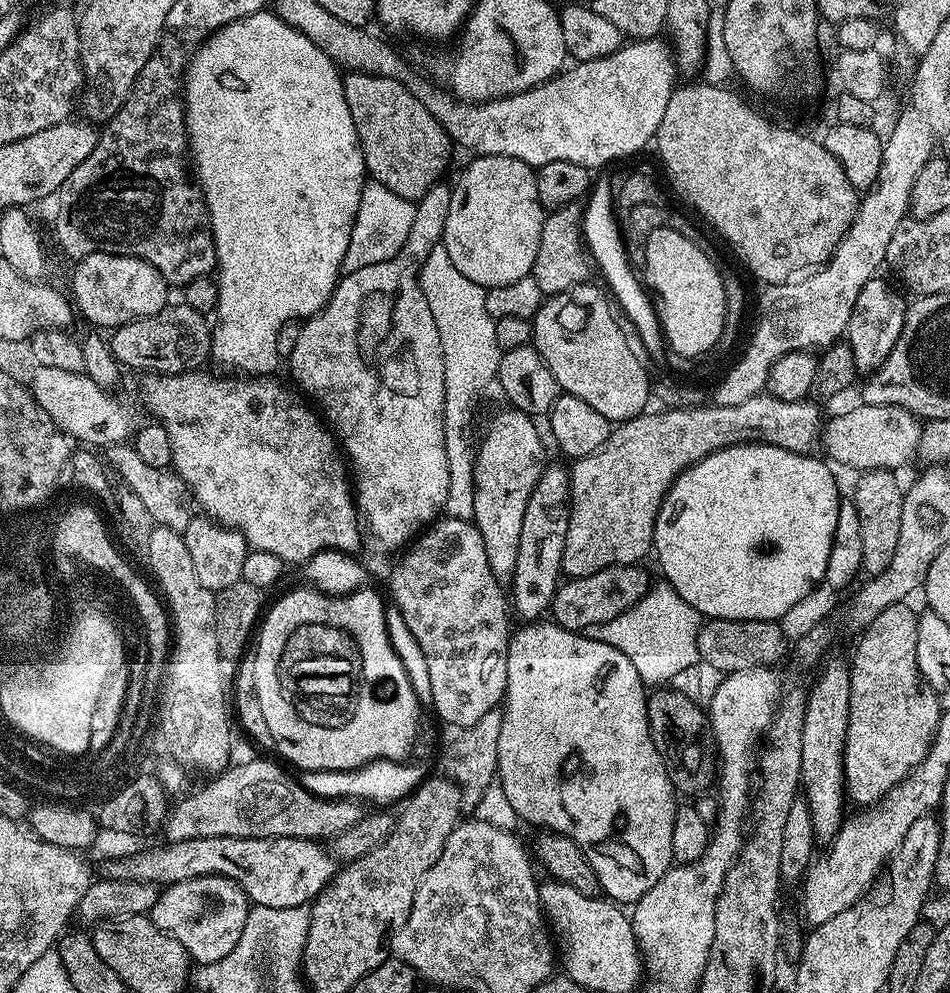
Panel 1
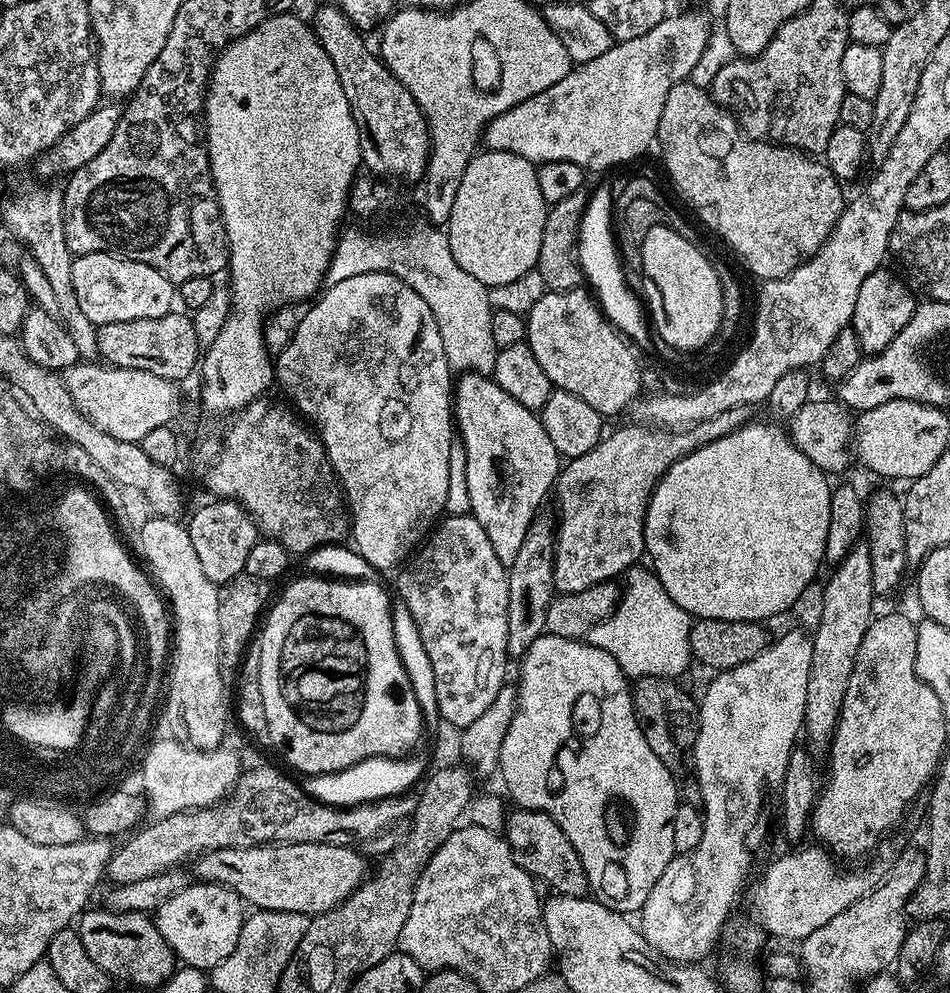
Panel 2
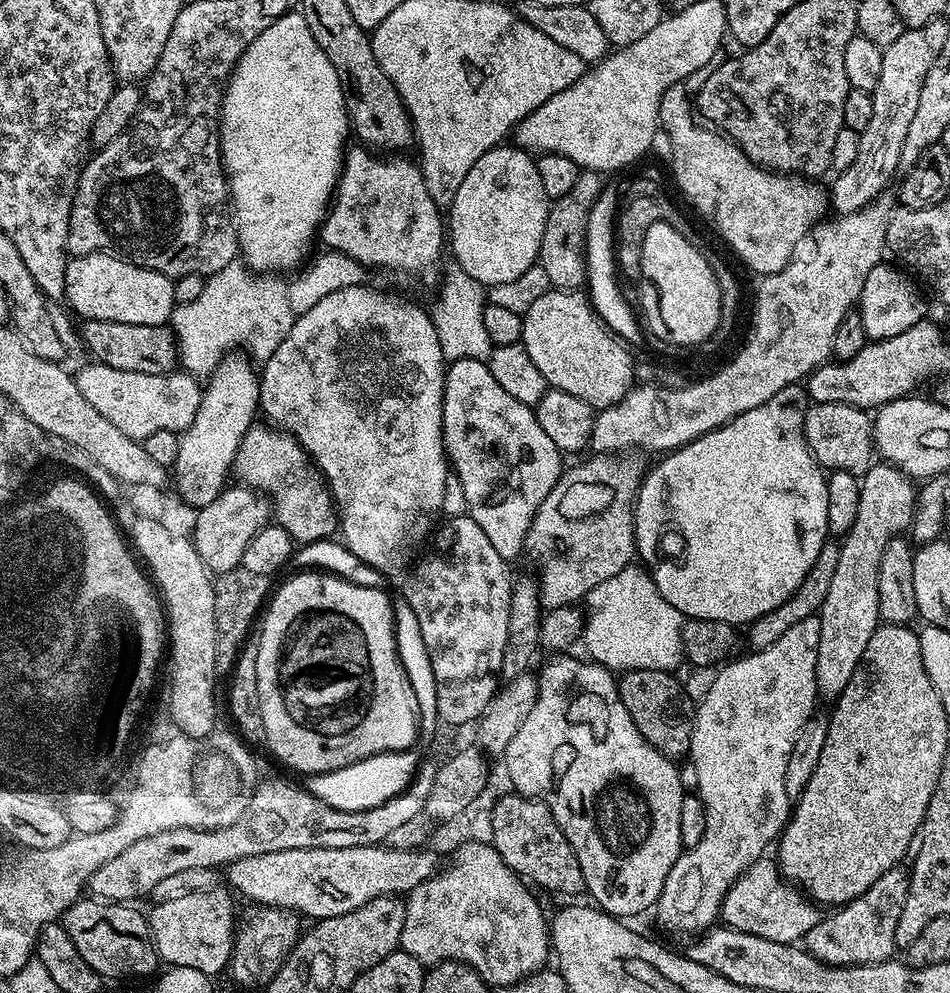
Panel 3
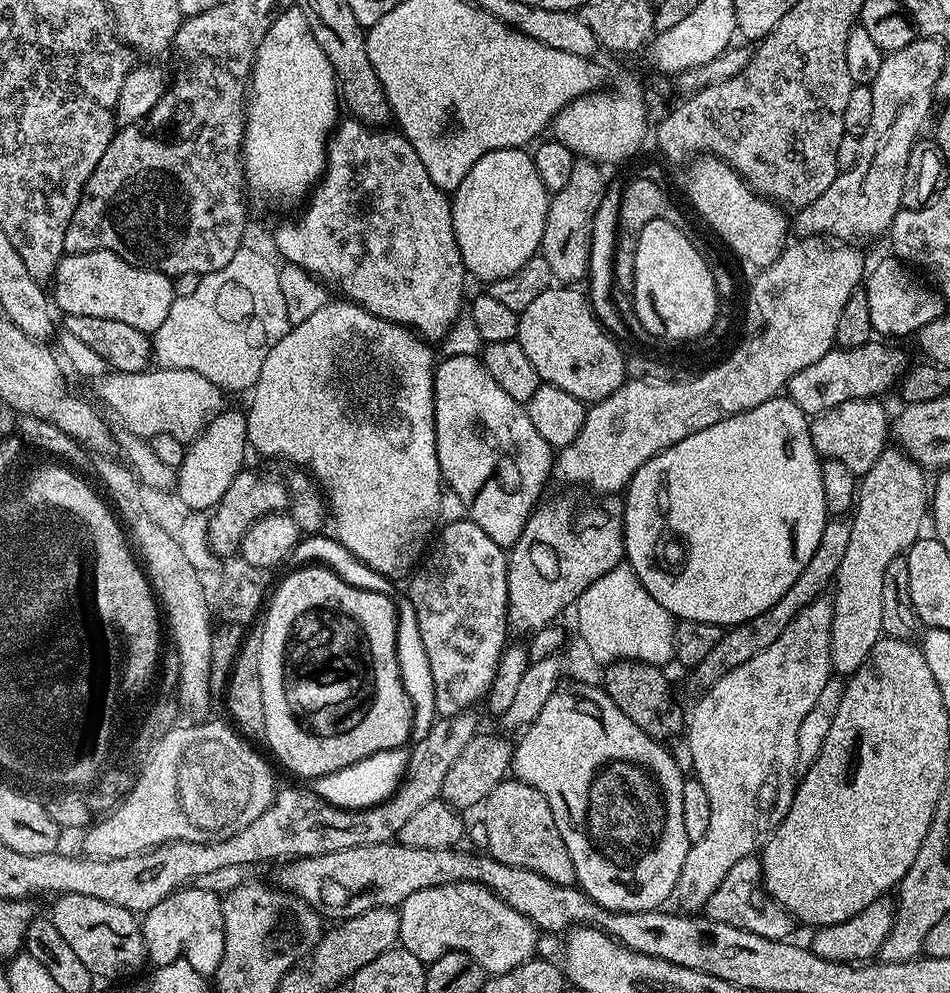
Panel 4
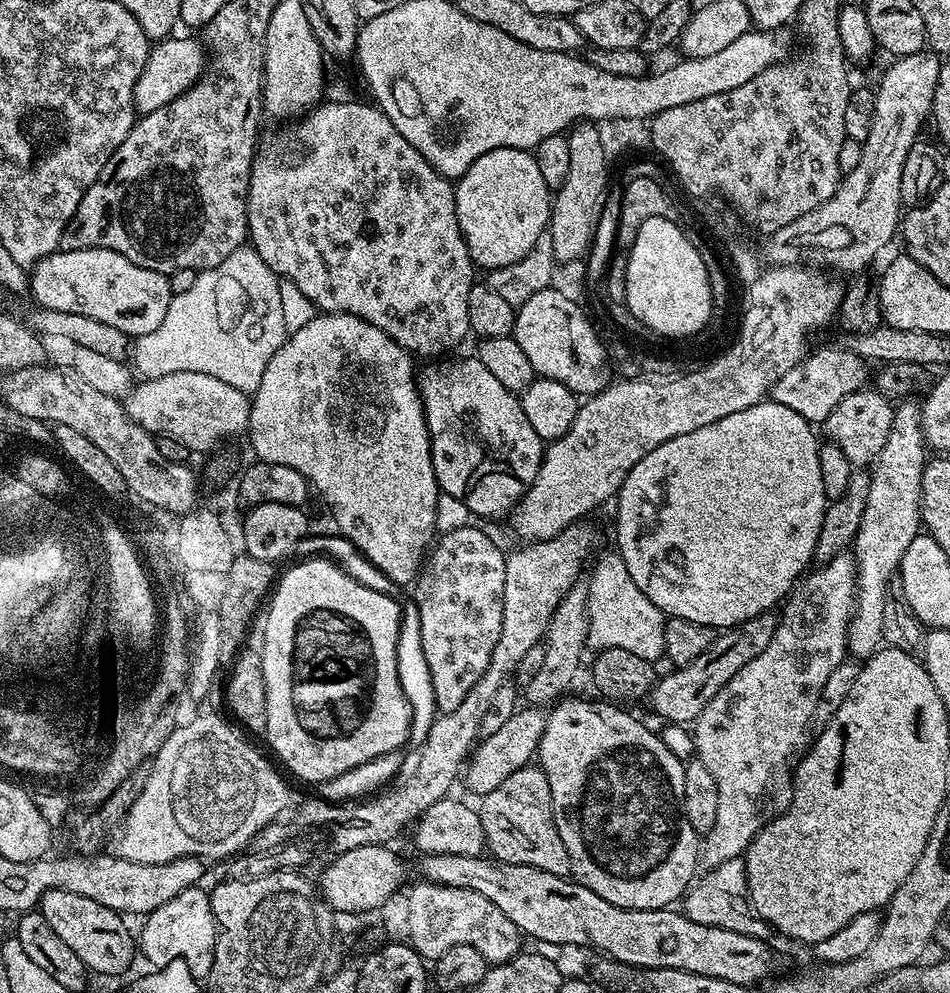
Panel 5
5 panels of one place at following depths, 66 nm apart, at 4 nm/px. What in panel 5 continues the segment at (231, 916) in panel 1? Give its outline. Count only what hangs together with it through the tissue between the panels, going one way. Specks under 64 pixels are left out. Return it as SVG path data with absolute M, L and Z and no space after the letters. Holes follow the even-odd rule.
M193 886L182 890L182 894L174 894L174 898L170 898L170 902L162 902L162 906L158 906L158 910L148 913L146 917L149 944L148 960L152 963L149 965L159 966L174 962L176 959L184 960L186 966L190 966L190 970L196 977L207 977L212 965L212 951L216 945L216 919L212 909L212 897L202 889L203 887Z

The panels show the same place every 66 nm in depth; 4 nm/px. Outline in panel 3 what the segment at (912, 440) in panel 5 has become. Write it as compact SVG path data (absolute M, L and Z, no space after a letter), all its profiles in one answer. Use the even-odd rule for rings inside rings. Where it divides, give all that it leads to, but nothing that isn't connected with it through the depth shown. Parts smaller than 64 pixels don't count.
M887 462L873 463L868 473L859 477L859 481L858 514L854 517L854 526L850 526L848 533L839 541L838 566L834 570L834 579L830 581L826 602L822 602L818 613L820 633L816 663L816 691L823 699L825 696L828 702L835 701L836 697L842 694L842 690L846 690L846 682L850 682L866 650L866 645L870 642L870 634L874 634L874 630L882 623L878 610L878 562L882 562L882 550L886 550L891 540L911 529L918 491L917 485L905 472L898 471L893 464Z

